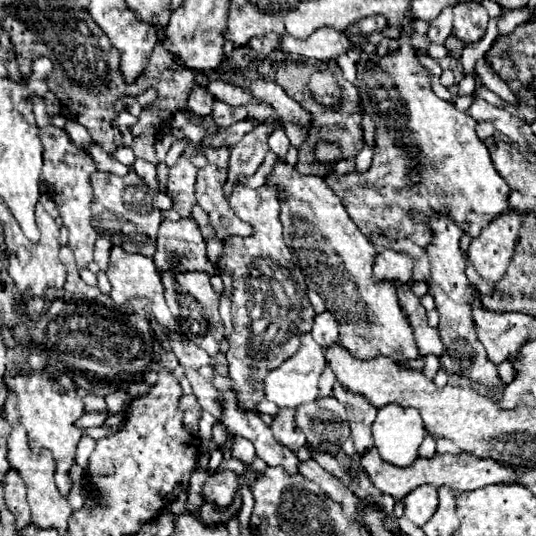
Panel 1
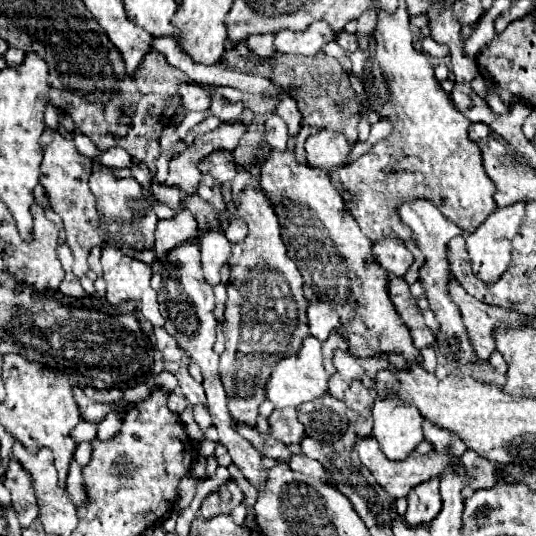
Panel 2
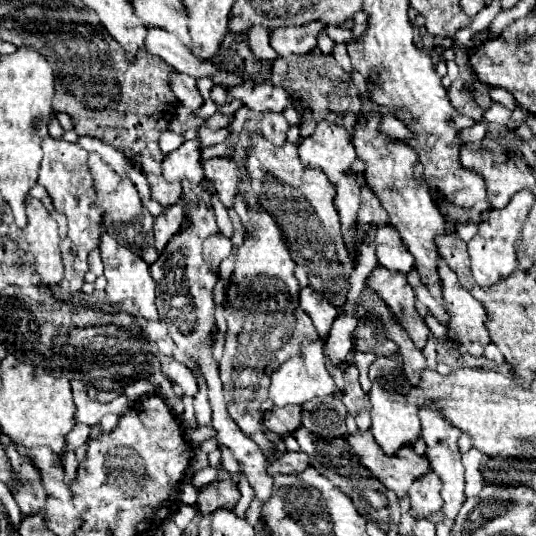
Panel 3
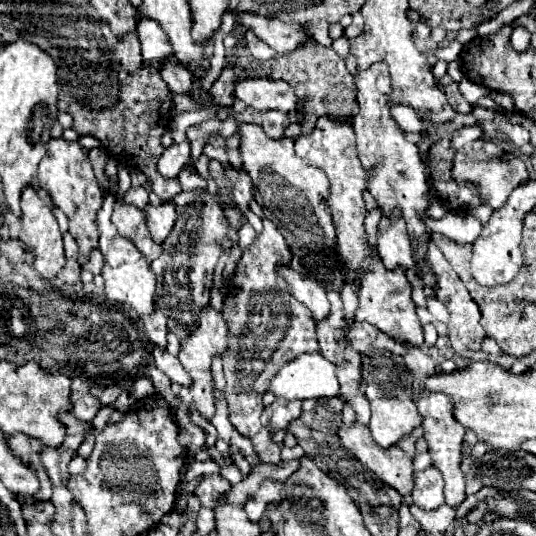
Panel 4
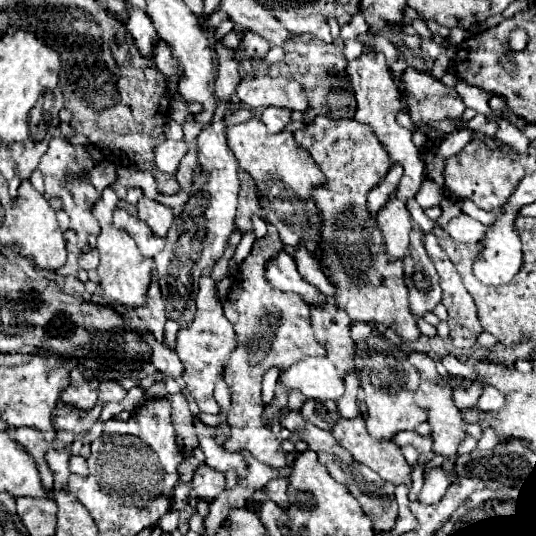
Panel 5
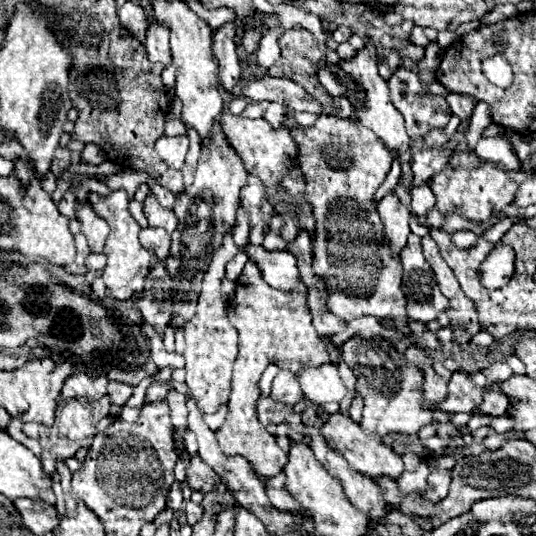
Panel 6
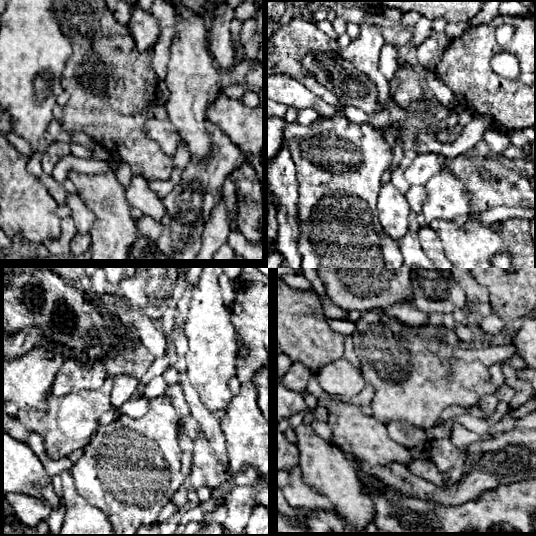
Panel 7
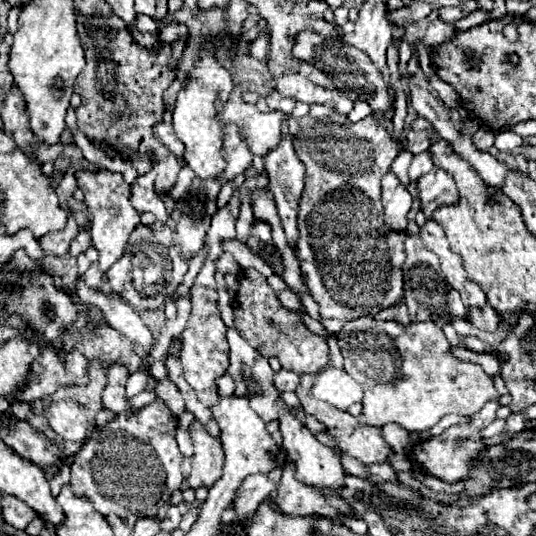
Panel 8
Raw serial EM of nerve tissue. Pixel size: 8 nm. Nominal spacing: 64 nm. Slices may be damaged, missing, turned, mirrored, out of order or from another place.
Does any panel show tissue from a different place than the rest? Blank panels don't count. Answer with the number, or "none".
none

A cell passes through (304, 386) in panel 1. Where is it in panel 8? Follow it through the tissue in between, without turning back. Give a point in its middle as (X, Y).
(334, 387)

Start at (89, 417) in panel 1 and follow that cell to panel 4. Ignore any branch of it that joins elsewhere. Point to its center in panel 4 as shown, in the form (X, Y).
(56, 461)

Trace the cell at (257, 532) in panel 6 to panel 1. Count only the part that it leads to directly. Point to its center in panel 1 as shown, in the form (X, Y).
(192, 533)

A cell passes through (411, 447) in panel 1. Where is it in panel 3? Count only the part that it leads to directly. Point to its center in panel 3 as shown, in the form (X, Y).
(395, 423)

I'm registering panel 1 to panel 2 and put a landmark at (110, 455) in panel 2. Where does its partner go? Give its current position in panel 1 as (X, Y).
(108, 450)

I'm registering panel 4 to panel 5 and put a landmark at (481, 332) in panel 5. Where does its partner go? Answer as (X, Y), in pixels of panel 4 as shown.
(481, 332)

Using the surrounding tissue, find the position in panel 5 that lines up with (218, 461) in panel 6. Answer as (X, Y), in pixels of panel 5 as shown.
(222, 462)

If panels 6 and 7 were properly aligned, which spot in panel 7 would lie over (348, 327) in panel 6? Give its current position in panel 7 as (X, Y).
(358, 318)

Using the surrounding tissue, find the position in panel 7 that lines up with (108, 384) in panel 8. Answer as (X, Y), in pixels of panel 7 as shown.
(118, 383)

